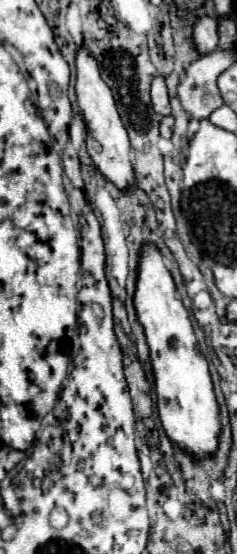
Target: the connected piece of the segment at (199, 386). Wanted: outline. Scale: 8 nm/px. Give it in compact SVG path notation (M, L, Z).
M144 243L140 249L134 307L150 347L158 395L156 405L170 441L194 457L212 455L218 447L220 423L208 361L198 349L188 311L176 297L176 283L164 265L160 249L154 243Z

